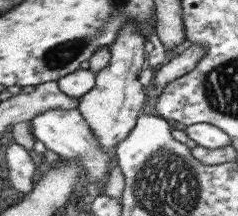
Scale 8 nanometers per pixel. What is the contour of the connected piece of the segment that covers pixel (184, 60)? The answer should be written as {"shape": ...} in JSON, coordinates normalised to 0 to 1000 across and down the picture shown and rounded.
{"shape":[[[798,208],[761,245],[731,250],[702,287],[689,287],[668,324],[647,338],[647,394],[655,412],[685,412],[693,394],[731,375],[744,356],[790,338],[824,287],[857,255],[849,213]]]}

